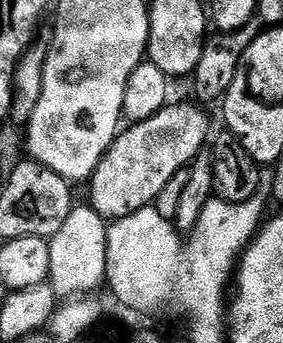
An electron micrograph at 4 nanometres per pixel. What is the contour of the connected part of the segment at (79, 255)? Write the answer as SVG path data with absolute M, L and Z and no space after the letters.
M76 205L63 227L50 239L51 268L50 285L53 293L60 299L68 299L78 294L92 293L100 283L103 284L106 272L106 244L108 223L90 205Z

